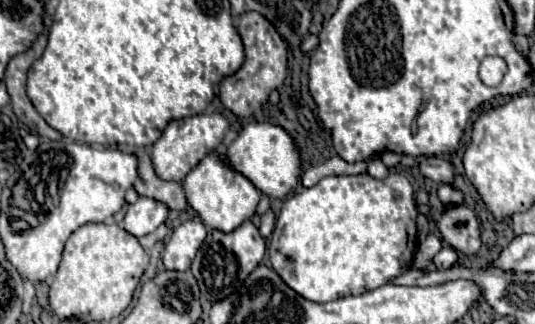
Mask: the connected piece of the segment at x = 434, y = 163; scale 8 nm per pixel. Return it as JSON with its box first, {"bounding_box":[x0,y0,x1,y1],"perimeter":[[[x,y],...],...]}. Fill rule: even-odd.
{"bounding_box":[418,157,454,183],"perimeter":[[[428,157],[418,163],[420,175],[436,181],[436,183],[452,183],[454,181],[454,167],[440,157]]]}

